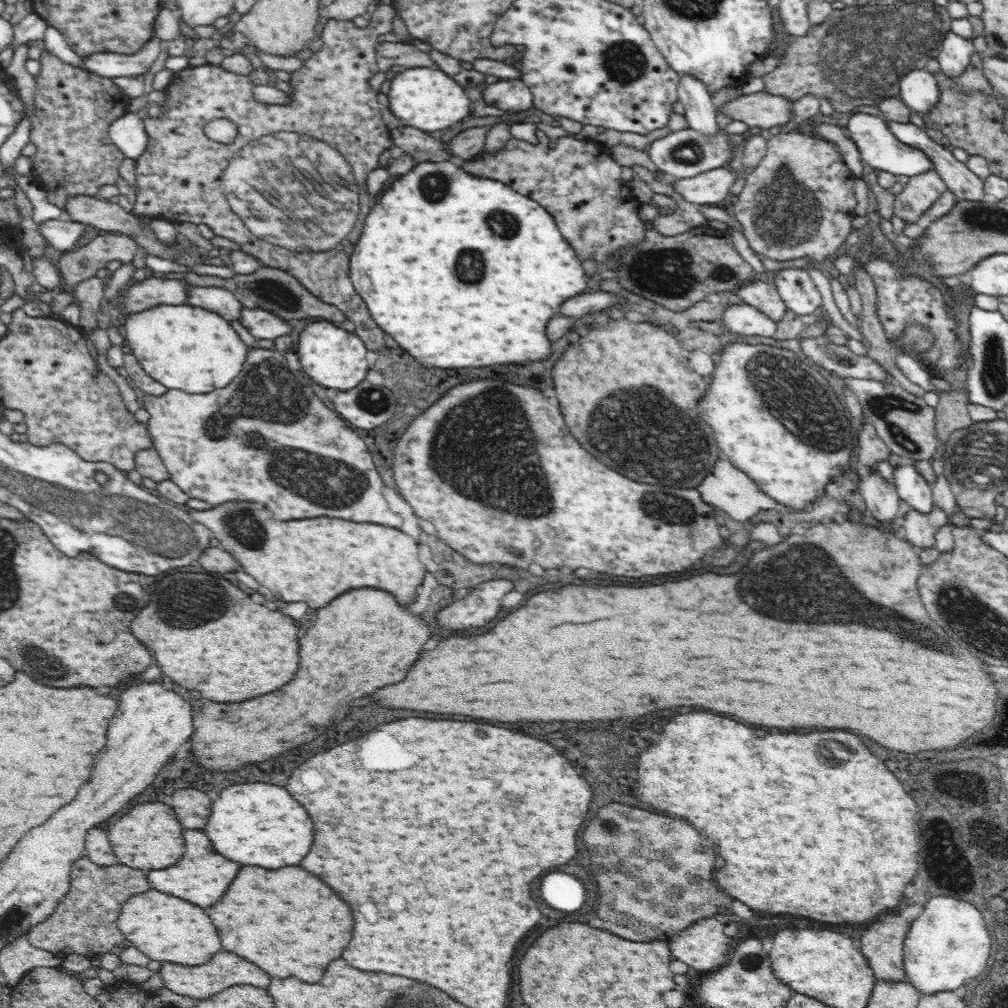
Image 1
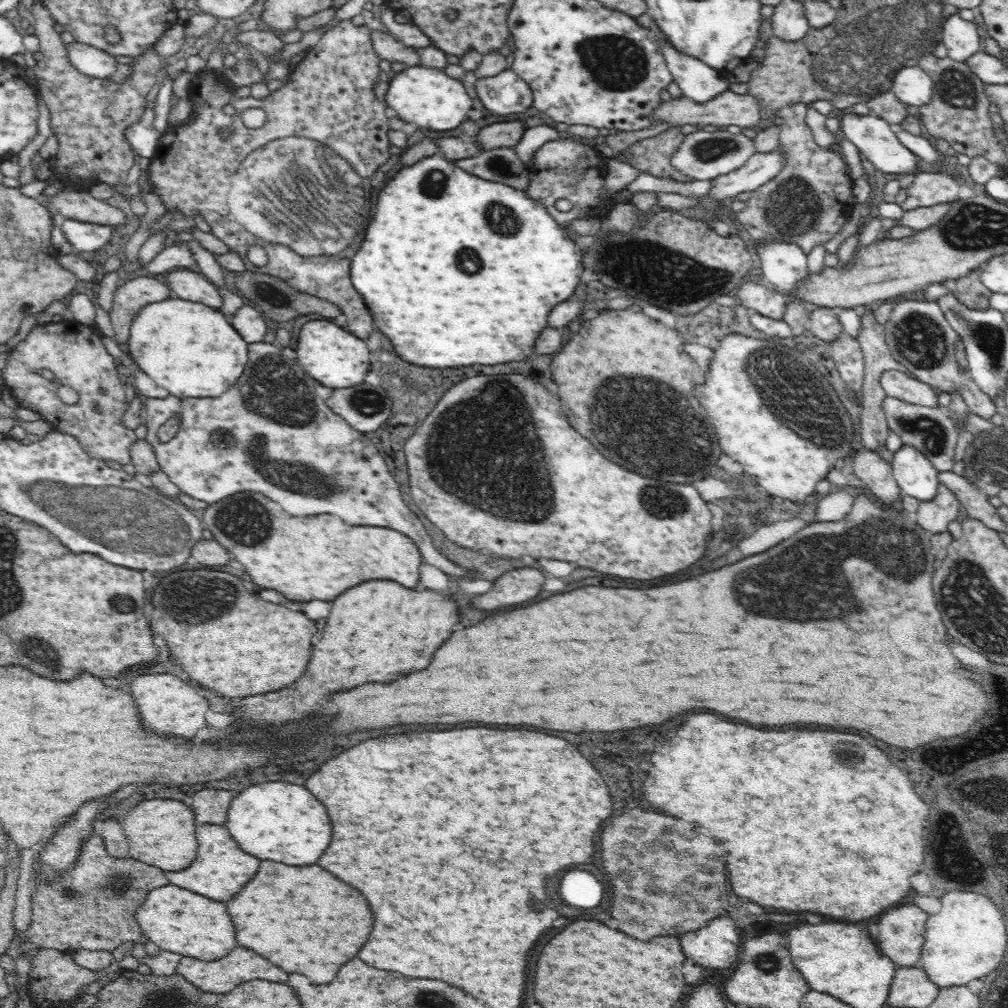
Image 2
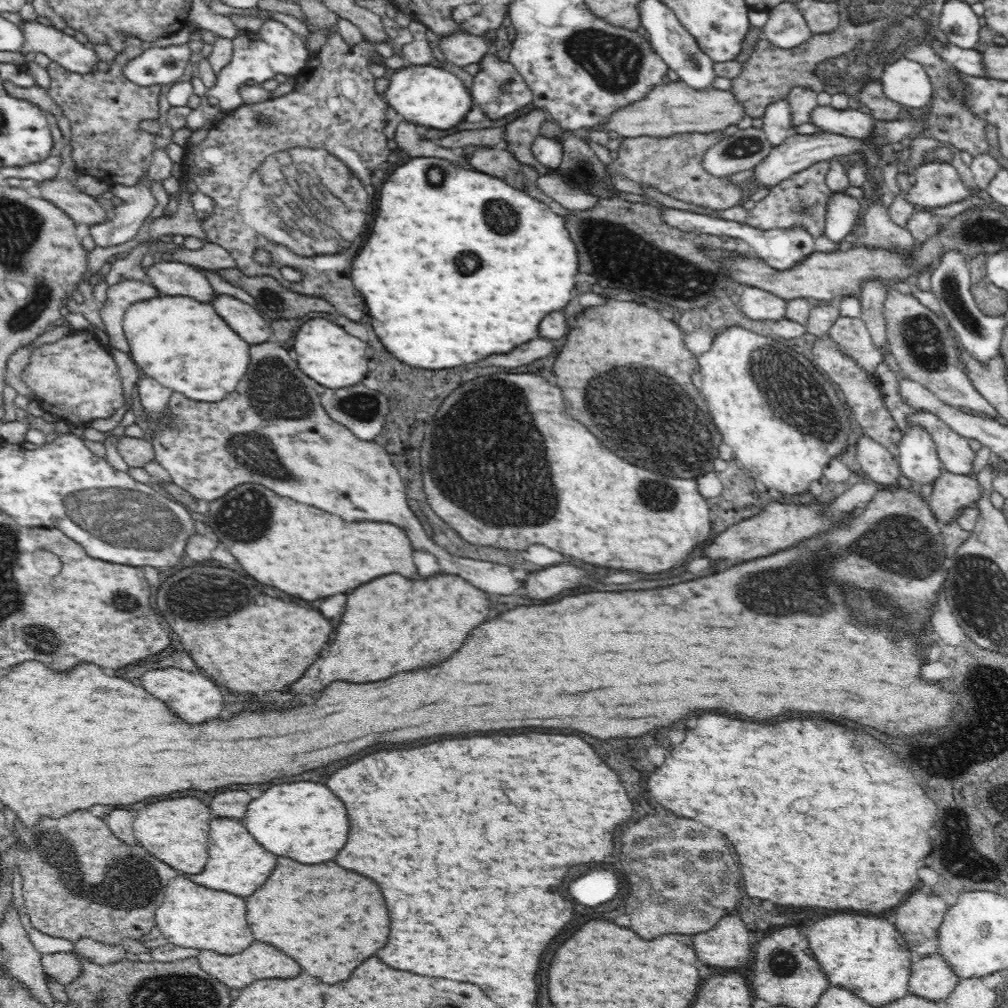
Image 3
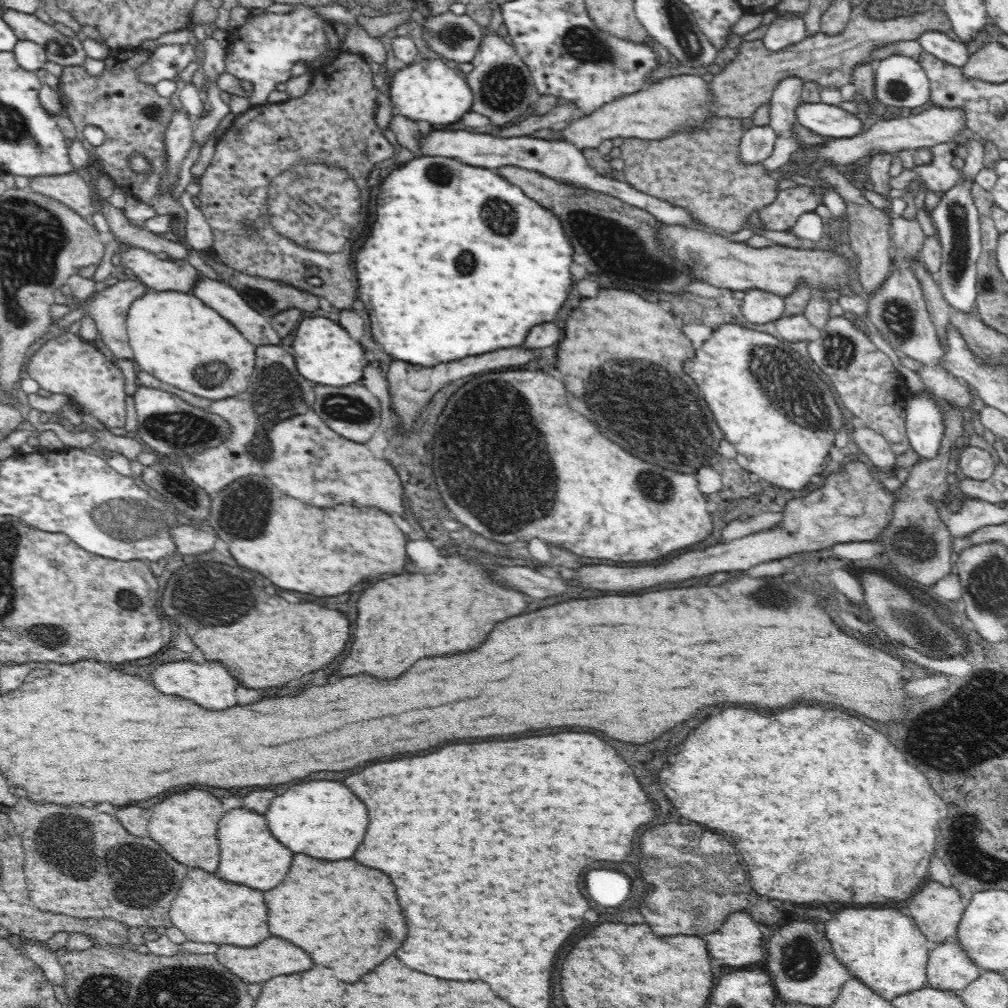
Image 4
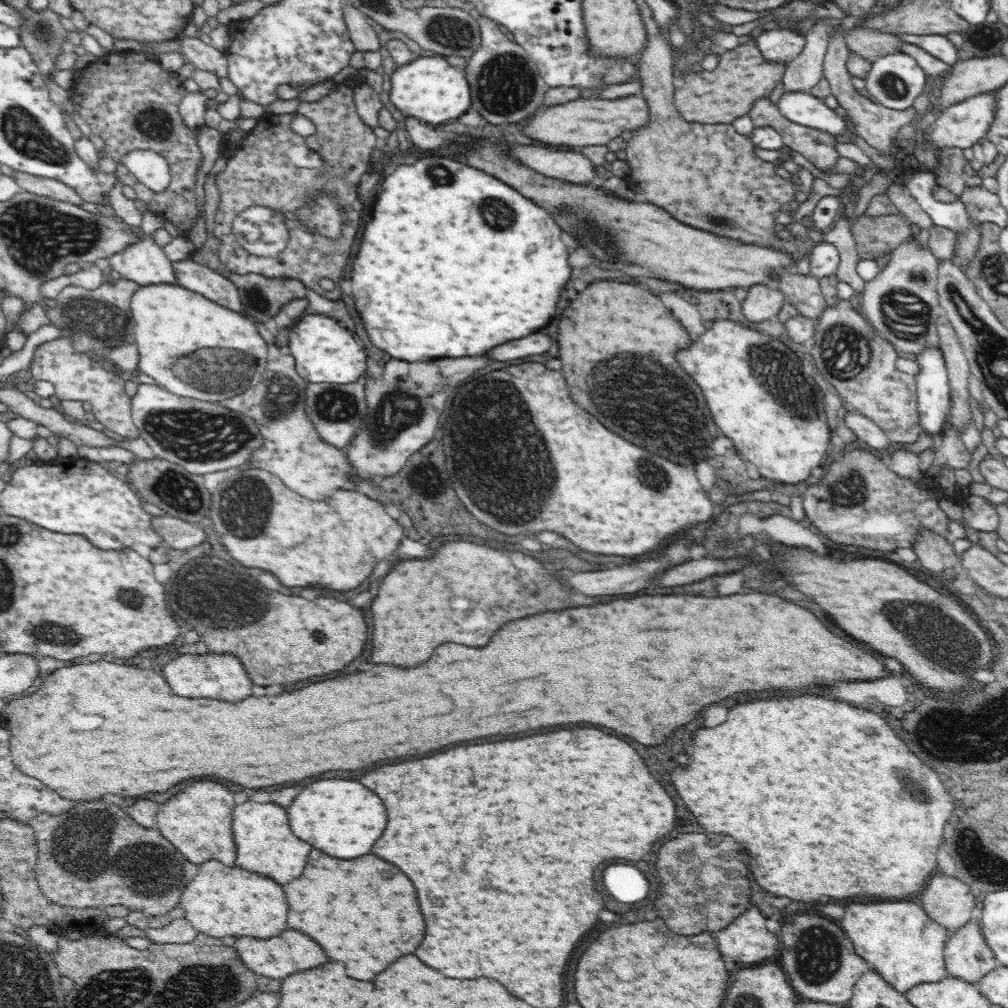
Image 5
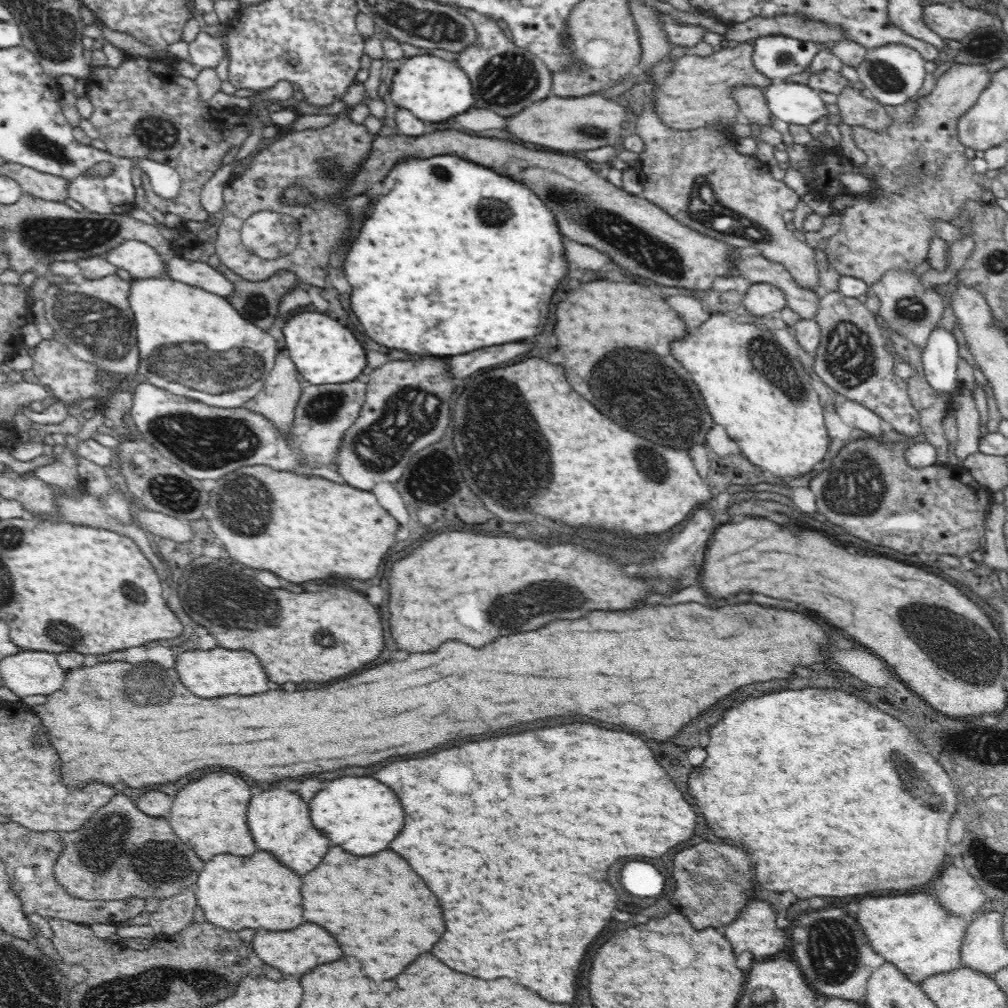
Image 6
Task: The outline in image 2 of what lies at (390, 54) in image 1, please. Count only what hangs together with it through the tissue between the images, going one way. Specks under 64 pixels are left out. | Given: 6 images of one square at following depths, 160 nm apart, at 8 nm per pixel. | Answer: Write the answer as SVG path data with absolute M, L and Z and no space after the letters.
M374 30L371 40L373 41L374 51L380 59L387 60L390 63L407 63L410 67L420 65L420 57L418 57L414 48L407 47L392 34Z

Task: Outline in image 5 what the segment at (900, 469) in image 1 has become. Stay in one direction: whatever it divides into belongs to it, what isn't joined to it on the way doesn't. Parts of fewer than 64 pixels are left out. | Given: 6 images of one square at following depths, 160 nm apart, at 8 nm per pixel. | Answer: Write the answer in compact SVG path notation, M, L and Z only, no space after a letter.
M939 345L924 348L916 355L915 361L919 364L916 394L920 427L922 432L935 436L939 442L950 410L950 379L946 361Z

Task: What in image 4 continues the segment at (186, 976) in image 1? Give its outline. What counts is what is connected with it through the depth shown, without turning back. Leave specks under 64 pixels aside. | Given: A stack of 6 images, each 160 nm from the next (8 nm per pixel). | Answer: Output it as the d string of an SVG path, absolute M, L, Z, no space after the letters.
M266 938L258 946L252 948L238 949L230 945L220 945L215 953L218 965L222 965L234 977L238 977L245 984L264 984L264 980L270 980L280 974L294 974L294 972L304 972L312 968L312 962L296 950L296 946L288 946L288 942L280 942L280 938Z

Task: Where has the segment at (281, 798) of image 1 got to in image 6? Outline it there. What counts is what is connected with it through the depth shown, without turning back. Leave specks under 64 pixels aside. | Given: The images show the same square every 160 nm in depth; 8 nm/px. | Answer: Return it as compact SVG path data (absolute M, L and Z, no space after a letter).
M344 776L328 782L326 788L312 798L312 822L336 846L358 856L368 856L388 848L388 842L396 838L396 830L400 830L400 822L404 822L404 814L400 814L392 790L384 790L374 778Z

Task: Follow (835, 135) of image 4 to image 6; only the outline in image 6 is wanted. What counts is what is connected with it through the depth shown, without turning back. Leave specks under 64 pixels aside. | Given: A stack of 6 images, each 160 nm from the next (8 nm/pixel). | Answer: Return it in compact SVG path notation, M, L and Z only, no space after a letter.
M773 81L764 88L764 96L771 114L789 126L810 126L829 114L819 92L808 85Z

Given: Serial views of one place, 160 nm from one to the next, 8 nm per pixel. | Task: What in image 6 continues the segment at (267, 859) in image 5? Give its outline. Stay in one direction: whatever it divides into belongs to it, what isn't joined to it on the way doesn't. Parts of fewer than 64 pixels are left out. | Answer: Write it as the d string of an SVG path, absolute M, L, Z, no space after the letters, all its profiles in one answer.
M266 790L256 794L248 806L248 826L256 847L262 852L272 852L296 874L308 874L308 870L314 870L320 864L320 858L324 858L324 850L330 848L320 834L312 834L312 830L308 830L308 818L304 818L304 800L296 792Z

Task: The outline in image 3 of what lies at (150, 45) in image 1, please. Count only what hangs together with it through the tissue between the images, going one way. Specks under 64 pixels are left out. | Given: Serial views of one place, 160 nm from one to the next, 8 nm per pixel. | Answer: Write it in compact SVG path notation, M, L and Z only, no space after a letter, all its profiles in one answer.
M23 20L19 28L24 34L24 49L26 52L34 51L35 53L42 53L68 71L86 74L94 70L94 68L98 68L101 64L92 46L78 42L68 30L55 30L51 26L44 26L44 24L32 20Z

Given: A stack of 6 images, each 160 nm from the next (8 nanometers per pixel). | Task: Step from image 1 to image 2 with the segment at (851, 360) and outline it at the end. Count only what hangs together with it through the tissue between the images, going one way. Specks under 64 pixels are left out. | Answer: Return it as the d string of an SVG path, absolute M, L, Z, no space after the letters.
M884 370L880 376L880 385L887 396L905 400L910 404L919 404L930 408L939 408L936 392L929 384L920 382L898 370Z

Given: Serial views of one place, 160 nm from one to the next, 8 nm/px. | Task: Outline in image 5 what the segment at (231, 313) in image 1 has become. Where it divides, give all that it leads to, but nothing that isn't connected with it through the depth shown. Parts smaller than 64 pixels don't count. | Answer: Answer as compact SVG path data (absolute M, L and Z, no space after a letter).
M152 210L143 214L141 231L143 239L140 242L128 245L122 252L112 255L107 260L107 265L112 268L114 276L124 277L138 285L177 284L174 263L166 256L163 247L158 246L153 239L153 232L162 229L166 219Z

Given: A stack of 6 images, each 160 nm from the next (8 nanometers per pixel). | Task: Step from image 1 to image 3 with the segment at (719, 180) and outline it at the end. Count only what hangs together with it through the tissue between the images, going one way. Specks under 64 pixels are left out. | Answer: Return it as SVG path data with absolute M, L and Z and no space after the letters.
M817 132L812 135L793 135L786 141L778 146L775 146L770 150L768 158L764 158L762 162L758 162L754 166L754 174L750 176L753 180L753 184L763 187L776 186L777 183L781 183L782 180L790 178L793 174L796 174L804 170L808 166L812 166L814 162L818 160L832 160L832 158L840 158L840 156L852 156L856 152L871 152L871 146L867 142L860 142L847 138L841 135L834 135L829 133Z

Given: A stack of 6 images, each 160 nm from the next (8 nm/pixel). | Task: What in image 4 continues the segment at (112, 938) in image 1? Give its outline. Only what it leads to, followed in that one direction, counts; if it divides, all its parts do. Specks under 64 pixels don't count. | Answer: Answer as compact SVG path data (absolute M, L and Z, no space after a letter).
M18 802L7 809L23 850L26 890L30 890L32 902L40 910L78 918L106 916L124 928L146 926L153 930L162 926L190 868L168 856L156 841L149 836L134 836L116 816L86 806L24 806L24 802Z

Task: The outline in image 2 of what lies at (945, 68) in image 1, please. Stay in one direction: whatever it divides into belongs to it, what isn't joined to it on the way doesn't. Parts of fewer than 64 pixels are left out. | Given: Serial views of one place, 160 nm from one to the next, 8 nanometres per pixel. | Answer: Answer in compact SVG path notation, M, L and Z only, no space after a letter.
M952 14L944 22L942 41L937 43L934 56L950 58L955 62L965 63L976 52L981 51L977 24L968 22L960 14Z

